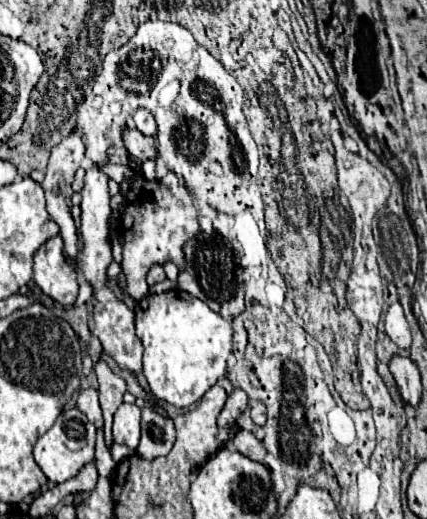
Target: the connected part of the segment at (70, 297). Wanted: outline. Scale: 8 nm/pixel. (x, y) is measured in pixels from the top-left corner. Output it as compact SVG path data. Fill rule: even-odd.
M61 236L49 238L33 258L33 280L59 304L73 304L77 298L77 272L65 262Z

